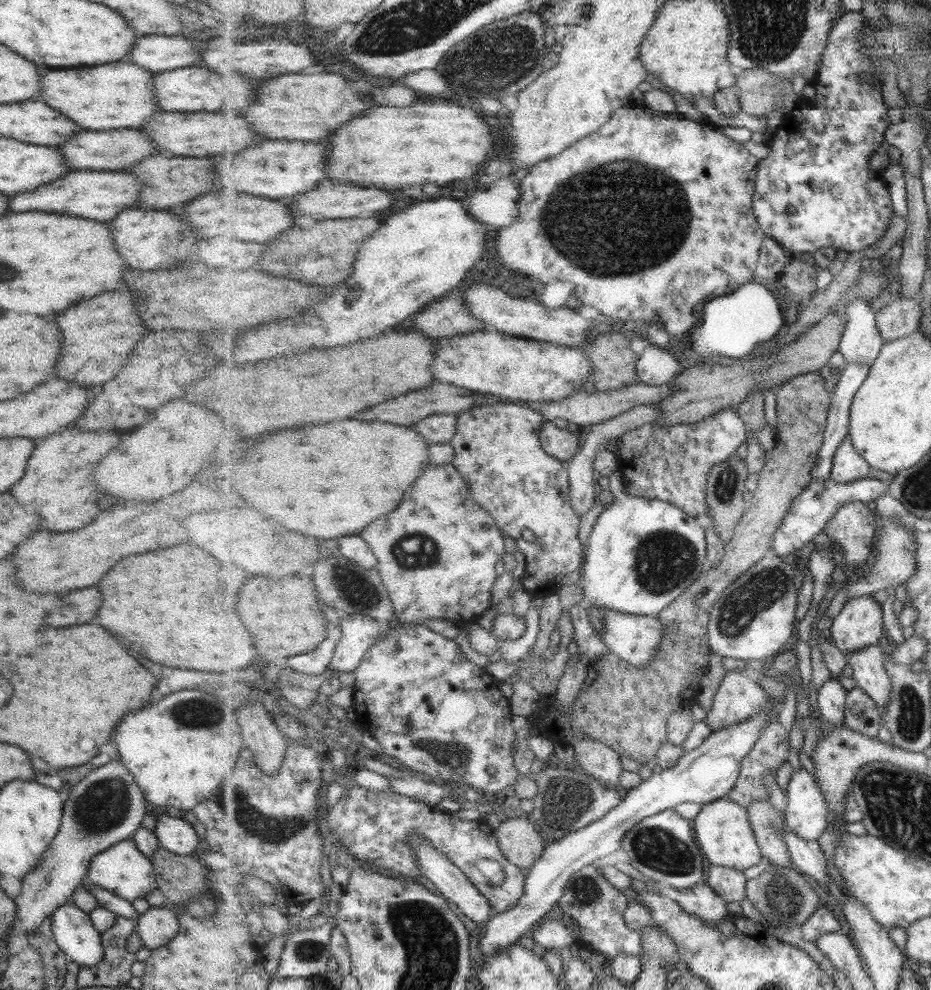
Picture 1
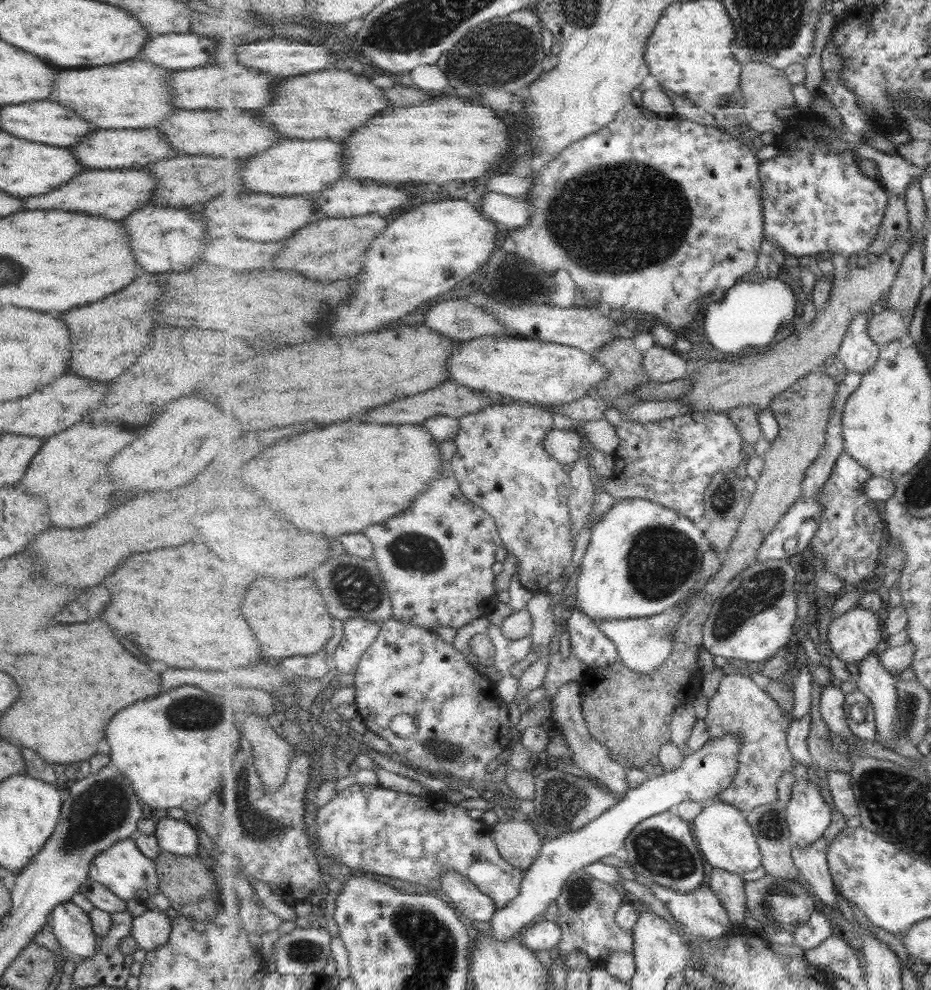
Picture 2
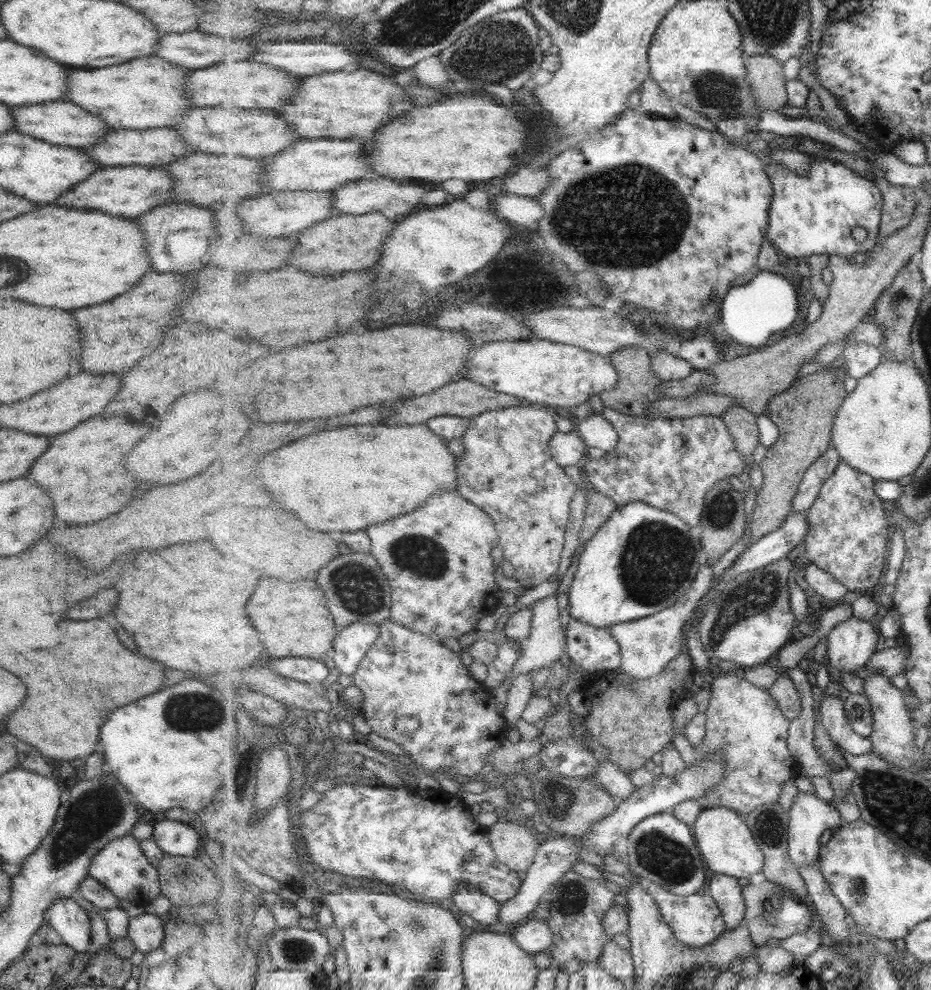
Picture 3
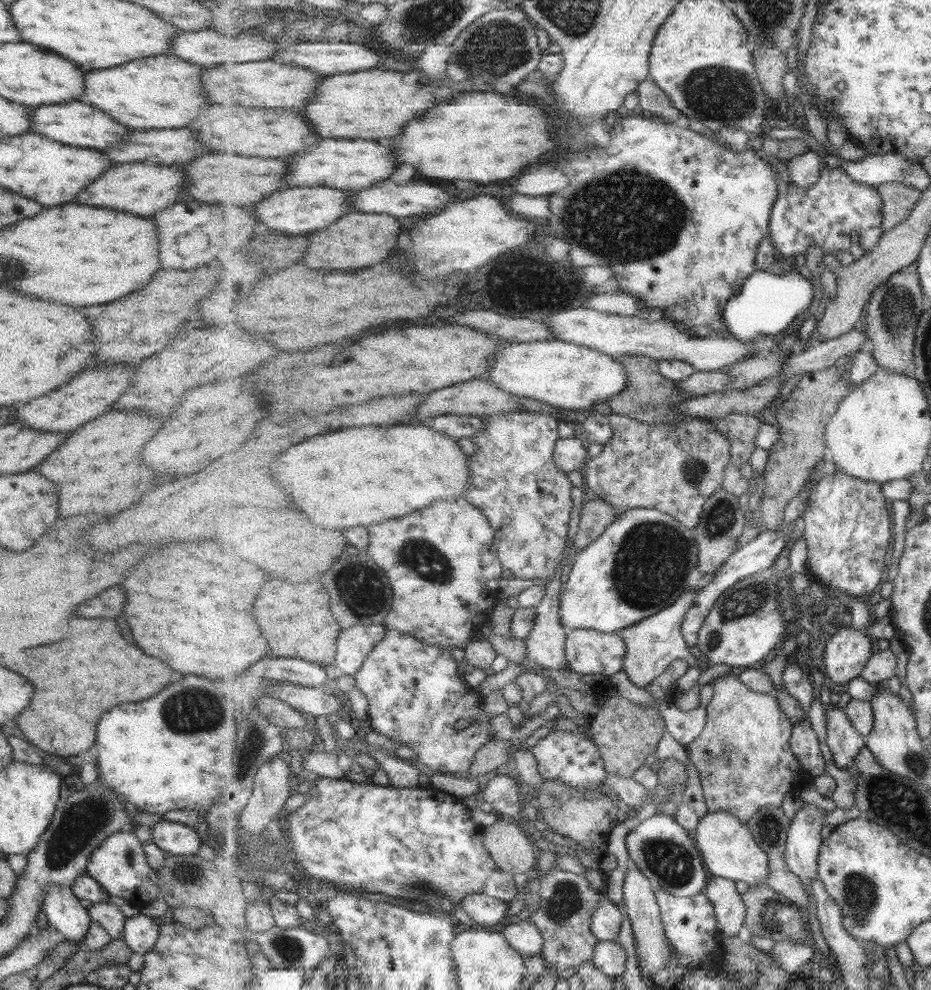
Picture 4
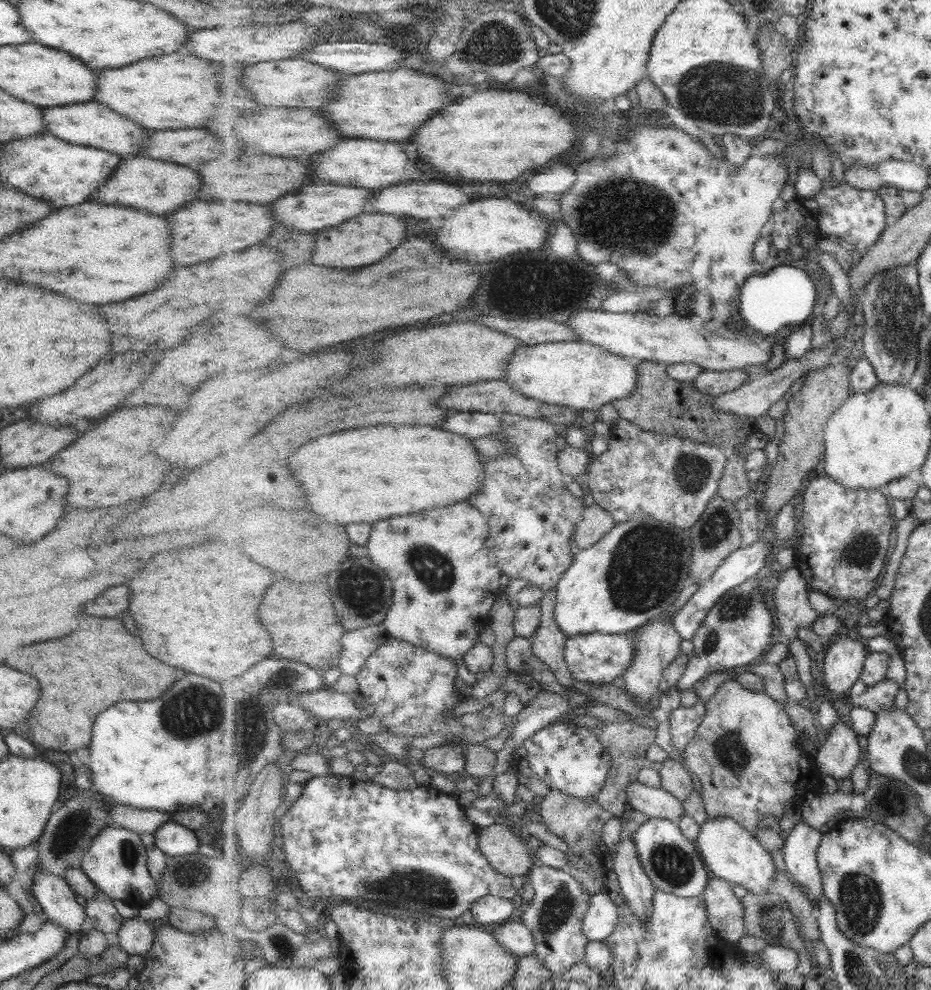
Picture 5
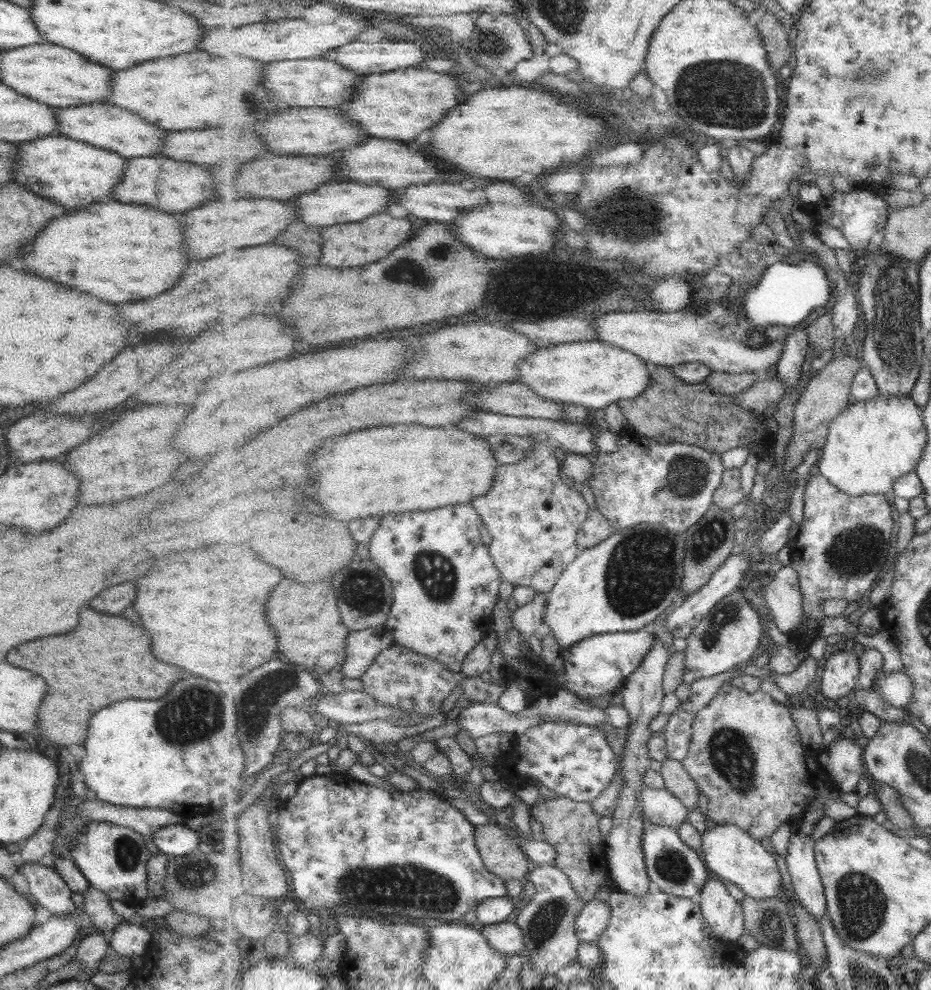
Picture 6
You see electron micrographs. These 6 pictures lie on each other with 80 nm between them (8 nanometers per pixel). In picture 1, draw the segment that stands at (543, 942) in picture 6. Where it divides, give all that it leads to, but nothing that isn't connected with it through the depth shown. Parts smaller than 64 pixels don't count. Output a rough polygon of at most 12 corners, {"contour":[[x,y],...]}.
{"contour":[[598,862],[575,872],[559,905],[582,942],[611,960],[645,954],[623,918],[632,895]]}

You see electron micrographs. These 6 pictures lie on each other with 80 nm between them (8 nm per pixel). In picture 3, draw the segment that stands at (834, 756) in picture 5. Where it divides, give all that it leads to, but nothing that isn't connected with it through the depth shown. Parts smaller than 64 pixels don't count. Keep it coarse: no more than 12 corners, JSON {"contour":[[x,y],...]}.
{"contour":[[825,694],[821,723],[842,755],[873,753],[871,738],[853,730],[846,701]]}

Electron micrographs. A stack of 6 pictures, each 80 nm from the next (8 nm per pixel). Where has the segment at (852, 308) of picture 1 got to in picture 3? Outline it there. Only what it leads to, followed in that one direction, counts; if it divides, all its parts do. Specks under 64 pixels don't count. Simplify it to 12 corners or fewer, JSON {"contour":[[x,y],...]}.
{"contour":[[848,339],[846,374],[859,380],[881,364],[881,347]]}

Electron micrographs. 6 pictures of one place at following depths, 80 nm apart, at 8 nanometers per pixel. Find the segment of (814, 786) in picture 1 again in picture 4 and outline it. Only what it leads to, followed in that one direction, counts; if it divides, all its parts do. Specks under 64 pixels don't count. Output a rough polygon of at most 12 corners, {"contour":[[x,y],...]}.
{"contour":[[800,802],[790,824],[785,860],[805,881],[818,878],[825,825],[861,817],[851,809]]}

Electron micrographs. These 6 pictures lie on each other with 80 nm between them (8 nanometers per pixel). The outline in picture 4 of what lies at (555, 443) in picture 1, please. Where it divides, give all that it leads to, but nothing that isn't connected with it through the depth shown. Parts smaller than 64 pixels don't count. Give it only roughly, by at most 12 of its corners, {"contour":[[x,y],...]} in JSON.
{"contour":[[582,436],[560,438],[554,453],[562,472],[583,471],[589,458]]}

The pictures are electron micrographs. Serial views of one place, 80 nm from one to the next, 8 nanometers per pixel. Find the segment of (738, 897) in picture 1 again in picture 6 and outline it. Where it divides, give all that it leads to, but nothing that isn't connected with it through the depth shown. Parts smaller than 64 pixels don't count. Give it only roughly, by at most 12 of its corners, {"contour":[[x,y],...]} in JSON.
{"contour":[[721,879],[698,900],[715,937],[737,943],[746,934],[742,903]]}

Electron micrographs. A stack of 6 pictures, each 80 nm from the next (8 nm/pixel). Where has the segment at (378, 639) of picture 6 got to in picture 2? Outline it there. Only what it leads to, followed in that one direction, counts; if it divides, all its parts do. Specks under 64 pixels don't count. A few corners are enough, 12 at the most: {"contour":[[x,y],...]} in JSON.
{"contour":[[343,622],[332,668],[354,675],[381,623]]}

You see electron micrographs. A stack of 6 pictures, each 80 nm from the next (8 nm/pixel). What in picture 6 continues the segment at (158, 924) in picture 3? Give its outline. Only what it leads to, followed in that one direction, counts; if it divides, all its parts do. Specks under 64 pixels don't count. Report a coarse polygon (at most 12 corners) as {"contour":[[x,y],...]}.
{"contour":[[136,921],[113,929],[108,946],[117,955],[140,956],[151,934]]}

